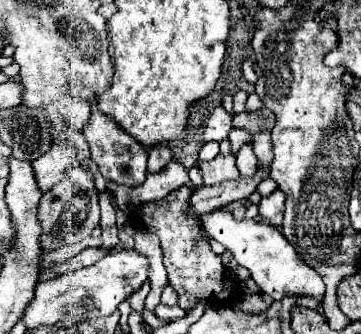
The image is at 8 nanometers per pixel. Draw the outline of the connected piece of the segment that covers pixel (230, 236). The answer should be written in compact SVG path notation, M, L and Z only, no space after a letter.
M226 207L200 215L200 229L202 229L202 237L206 241L214 239L214 241L222 243L228 251L232 251L238 265L244 265L252 273L252 279L262 289L264 297L268 297L272 301L280 301L288 295L298 295L298 297L304 295L304 297L314 297L318 301L324 299L322 277L298 257L298 253L286 241L286 237L282 235L280 229L266 225L266 223L258 223L254 219L236 221L232 217L232 211L228 211Z

